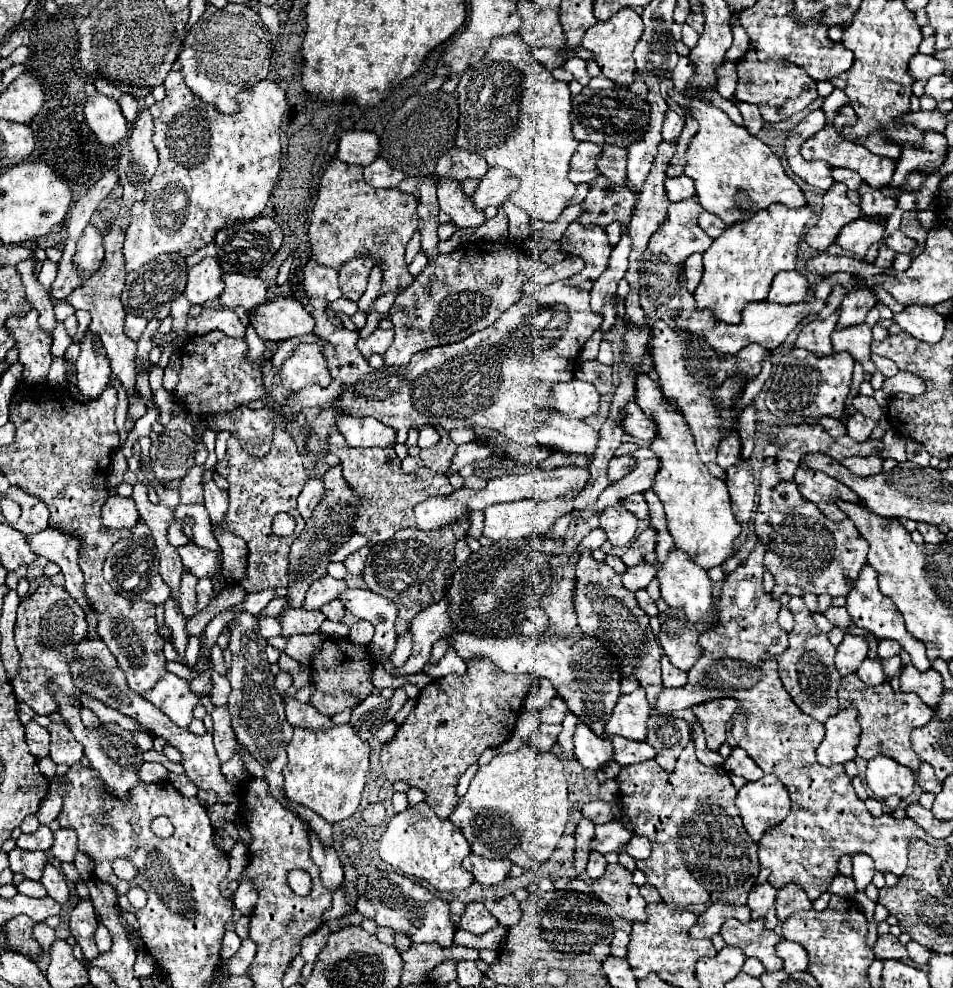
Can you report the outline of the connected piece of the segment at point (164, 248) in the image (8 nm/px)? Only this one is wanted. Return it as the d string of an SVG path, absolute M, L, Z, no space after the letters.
M170 71L164 87L166 99L150 107L156 121L152 141L158 149L160 165L150 179L144 199L130 207L132 219L124 241L126 271L134 271L144 263L154 261L160 253L176 251L182 257L188 257L200 247L208 245L216 231L220 231L228 221L258 217L264 211L280 173L280 123L286 111L286 93L274 81L264 79L248 93L242 93L242 109L236 115L222 115L216 109L198 103L198 99L190 95L180 71Z

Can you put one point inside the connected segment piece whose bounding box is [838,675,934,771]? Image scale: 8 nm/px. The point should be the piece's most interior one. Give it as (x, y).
(887, 718)

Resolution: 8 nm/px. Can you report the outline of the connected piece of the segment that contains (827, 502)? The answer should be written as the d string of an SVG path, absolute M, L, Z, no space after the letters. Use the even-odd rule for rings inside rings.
M800 467L794 475L794 481L798 483L800 493L808 501L812 501L832 521L846 519L846 513L840 511L840 507L836 505L838 499L862 505L862 501L858 499L858 495L850 487L846 487L842 481L826 475L824 471L814 471L814 469L804 471Z

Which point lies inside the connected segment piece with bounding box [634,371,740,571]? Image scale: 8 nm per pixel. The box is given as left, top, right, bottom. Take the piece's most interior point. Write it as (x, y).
(697, 505)

